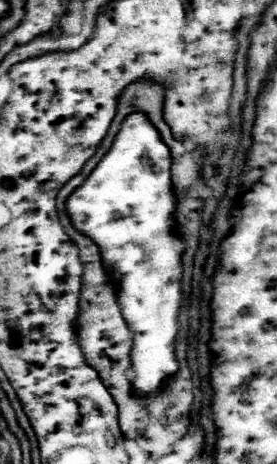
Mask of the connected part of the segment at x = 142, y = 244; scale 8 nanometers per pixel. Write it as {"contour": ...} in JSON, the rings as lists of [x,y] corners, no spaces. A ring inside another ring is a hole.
{"contour":[[[132,113],[126,117],[120,133],[116,135],[112,143],[112,149],[102,157],[96,169],[88,175],[84,185],[78,187],[68,197],[66,207],[68,207],[68,215],[74,227],[78,227],[78,231],[88,235],[100,247],[102,259],[120,277],[116,283],[118,305],[134,335],[130,357],[132,357],[132,369],[136,377],[132,379],[132,385],[134,385],[136,395],[150,395],[164,385],[166,377],[178,371],[178,361],[174,357],[174,339],[178,333],[178,309],[182,303],[180,255],[184,251],[184,241],[174,235],[174,221],[172,221],[174,197],[172,197],[172,185],[170,185],[170,153],[146,115]]]}

